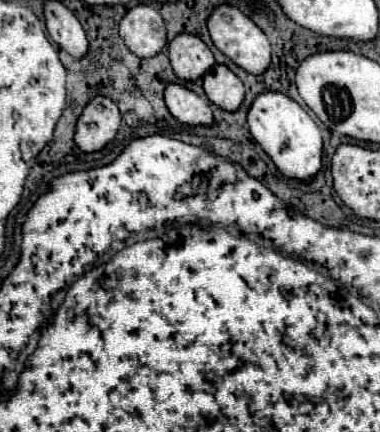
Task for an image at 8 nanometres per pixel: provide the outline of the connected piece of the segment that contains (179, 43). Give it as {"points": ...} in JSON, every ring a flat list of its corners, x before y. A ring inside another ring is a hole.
{"points":[[180,33,168,43,170,63,174,73,184,81,194,81,202,77,216,61,208,45,190,33]]}

